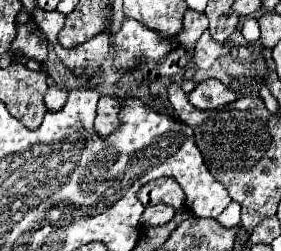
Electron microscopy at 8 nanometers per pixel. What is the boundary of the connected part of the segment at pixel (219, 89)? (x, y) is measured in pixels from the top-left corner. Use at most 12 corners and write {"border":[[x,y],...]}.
{"border":[[217,79],[199,83],[187,97],[197,109],[217,109],[235,93]]}

